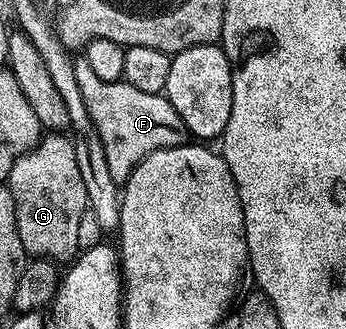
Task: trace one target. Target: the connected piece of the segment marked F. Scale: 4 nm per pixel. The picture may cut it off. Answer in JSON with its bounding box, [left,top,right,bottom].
[73,55,188,183]

